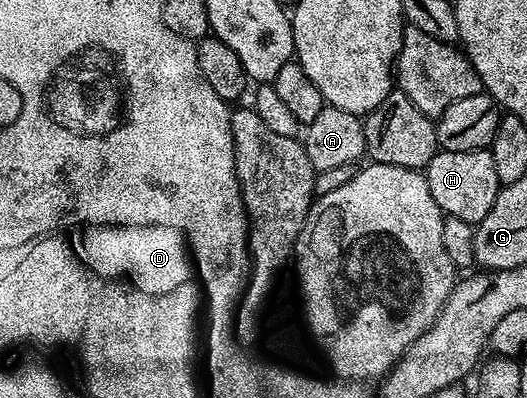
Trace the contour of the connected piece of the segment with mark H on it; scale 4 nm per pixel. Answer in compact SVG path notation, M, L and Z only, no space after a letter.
M488 148L470 152L437 149L426 168L426 177L430 184L430 196L434 196L438 208L449 218L473 224L486 220L486 212L494 208L494 200L501 188L498 172L494 168L494 156Z

